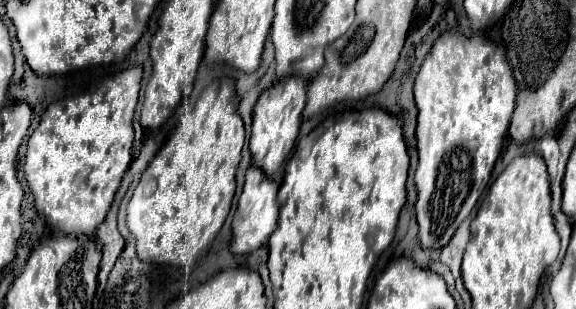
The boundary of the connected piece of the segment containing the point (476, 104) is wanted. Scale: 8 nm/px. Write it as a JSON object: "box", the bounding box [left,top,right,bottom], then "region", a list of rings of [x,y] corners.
{"box":[415,30,517,250],"region":[[[457,30],[443,32],[429,56],[425,58],[417,78],[415,78],[415,102],[419,108],[417,116],[417,150],[419,166],[415,172],[417,184],[417,222],[419,222],[419,244],[423,248],[439,250],[447,246],[455,228],[471,214],[479,196],[483,194],[495,160],[501,154],[505,134],[515,110],[517,84],[511,66],[505,56],[505,48],[497,46],[481,36],[463,36]]]}

